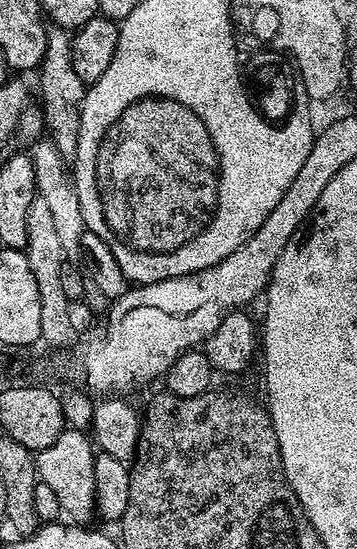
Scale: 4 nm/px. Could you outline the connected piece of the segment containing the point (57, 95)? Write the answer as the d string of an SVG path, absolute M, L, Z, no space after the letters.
M52 24L47 30L45 55L37 70L39 76L39 101L43 111L45 133L56 145L57 151L66 159L74 158L77 151L77 139L81 131L81 111L85 86L77 71L73 71L72 34L60 25Z

